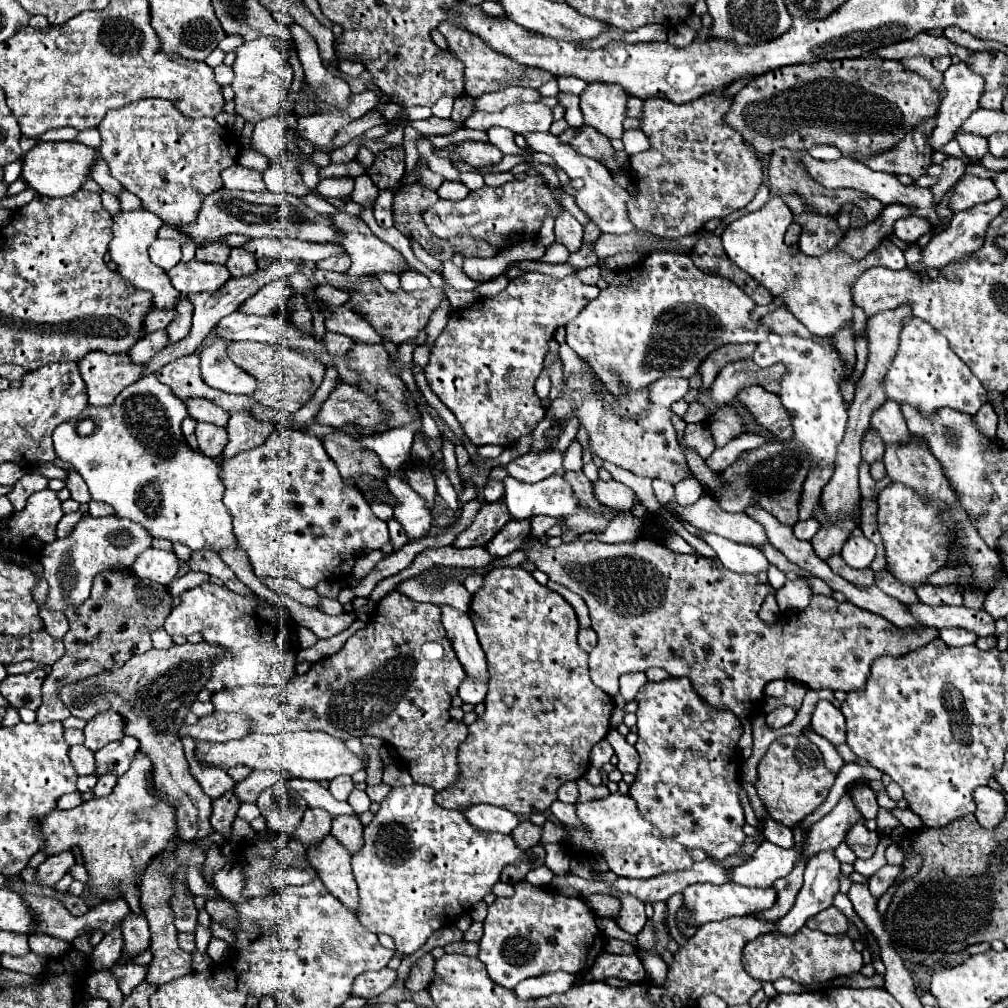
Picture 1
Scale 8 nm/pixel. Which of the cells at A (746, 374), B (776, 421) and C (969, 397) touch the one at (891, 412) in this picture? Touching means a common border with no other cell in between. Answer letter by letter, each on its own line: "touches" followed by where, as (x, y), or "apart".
A: apart
B: apart
C: touches (895, 403)

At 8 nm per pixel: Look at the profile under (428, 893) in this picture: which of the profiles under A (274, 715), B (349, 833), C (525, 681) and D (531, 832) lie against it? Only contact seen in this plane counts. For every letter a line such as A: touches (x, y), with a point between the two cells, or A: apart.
A: touches (426, 785)
B: touches (362, 842)
C: touches (443, 806)
D: touches (516, 843)

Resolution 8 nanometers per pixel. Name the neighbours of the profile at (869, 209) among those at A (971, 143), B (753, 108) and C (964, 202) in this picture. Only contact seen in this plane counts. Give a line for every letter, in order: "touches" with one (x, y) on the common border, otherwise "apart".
A: apart
B: touches (783, 148)
C: apart

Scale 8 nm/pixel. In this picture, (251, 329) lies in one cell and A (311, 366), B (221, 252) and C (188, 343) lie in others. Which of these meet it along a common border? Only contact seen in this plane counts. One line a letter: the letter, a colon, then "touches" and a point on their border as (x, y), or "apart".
A: touches (281, 345)
B: apart
C: touches (225, 316)

